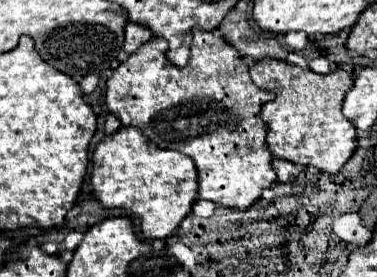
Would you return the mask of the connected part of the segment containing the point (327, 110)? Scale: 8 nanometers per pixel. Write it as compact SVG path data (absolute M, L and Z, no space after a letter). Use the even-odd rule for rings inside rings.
M261 59L251 69L251 79L261 89L275 93L275 99L263 105L261 119L267 125L267 147L275 157L299 165L313 165L325 173L339 173L357 149L355 125L341 113L343 95L351 89L353 79L347 71L317 75L279 59Z

